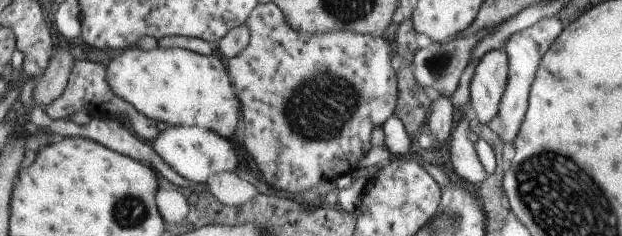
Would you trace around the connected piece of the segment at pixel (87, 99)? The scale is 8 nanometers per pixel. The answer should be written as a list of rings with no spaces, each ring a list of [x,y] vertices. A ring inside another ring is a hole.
[[[73,61],[64,91],[50,105],[42,107],[42,110],[52,120],[68,120],[77,115],[78,111],[86,110],[92,118],[115,120],[128,127],[134,136],[144,143],[152,142],[152,139],[160,131],[160,126],[156,122],[150,121],[148,117],[142,117],[140,113],[134,113],[132,107],[126,101],[122,101],[110,91],[110,87],[106,83],[105,67],[94,63],[94,61]]]

